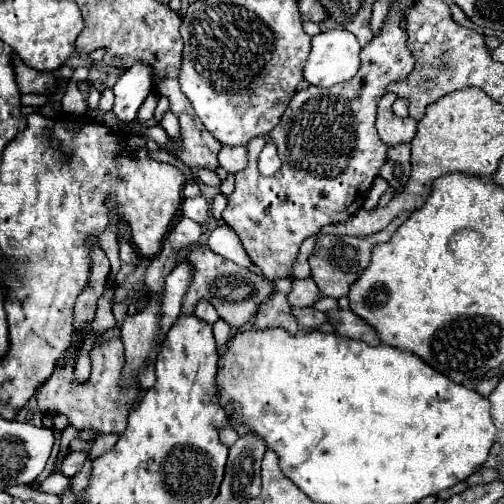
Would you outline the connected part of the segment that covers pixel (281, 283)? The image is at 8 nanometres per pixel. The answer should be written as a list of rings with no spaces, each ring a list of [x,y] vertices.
[[[276,279],[274,281],[276,293],[260,305],[256,317],[254,317],[254,327],[284,327],[288,333],[296,335],[298,333],[298,321],[292,315],[292,305],[288,303],[288,293],[292,291],[292,281],[290,279]]]

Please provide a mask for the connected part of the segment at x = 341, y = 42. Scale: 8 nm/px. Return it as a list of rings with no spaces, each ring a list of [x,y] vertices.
[[[330,29],[312,37],[312,53],[304,65],[310,85],[332,87],[352,79],[360,69],[360,43],[346,29]]]

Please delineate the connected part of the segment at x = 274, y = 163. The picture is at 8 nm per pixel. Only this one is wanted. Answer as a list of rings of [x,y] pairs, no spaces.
[[[268,143],[268,145],[262,149],[262,153],[260,153],[260,173],[266,175],[266,177],[270,177],[270,175],[274,175],[280,167],[282,167],[282,161],[280,161],[278,155],[276,155],[276,147],[274,147],[272,143]]]

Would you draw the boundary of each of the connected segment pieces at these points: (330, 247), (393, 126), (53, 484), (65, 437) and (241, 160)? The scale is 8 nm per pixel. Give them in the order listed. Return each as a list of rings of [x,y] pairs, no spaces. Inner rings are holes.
[[[396,219],[388,229],[372,235],[372,237],[348,237],[348,235],[318,235],[316,249],[310,255],[310,269],[312,269],[312,279],[320,287],[320,291],[326,297],[346,297],[350,293],[350,287],[358,281],[358,277],[364,273],[364,267],[368,267],[372,259],[372,249],[380,241],[388,241],[394,235],[394,229],[400,225],[402,219]]]
[[[386,93],[382,99],[380,99],[380,105],[378,105],[378,119],[376,119],[376,129],[378,129],[378,135],[380,139],[386,143],[386,145],[398,145],[398,143],[408,143],[412,139],[412,135],[416,133],[416,121],[412,117],[396,117],[392,113],[392,103],[396,101],[398,97],[394,93]]]
[[[58,473],[56,477],[48,477],[40,483],[40,491],[56,493],[56,495],[62,495],[68,487],[70,487],[70,477],[66,477],[64,473]]]
[[[69,425],[62,433],[61,443],[59,447],[59,453],[56,458],[56,462],[60,461],[62,459],[62,455],[64,453],[67,453],[69,450],[70,442],[74,439],[76,439],[78,436],[78,430],[72,426]]]
[[[238,145],[238,147],[222,147],[218,153],[220,167],[224,167],[228,173],[238,173],[248,167],[248,147]]]

